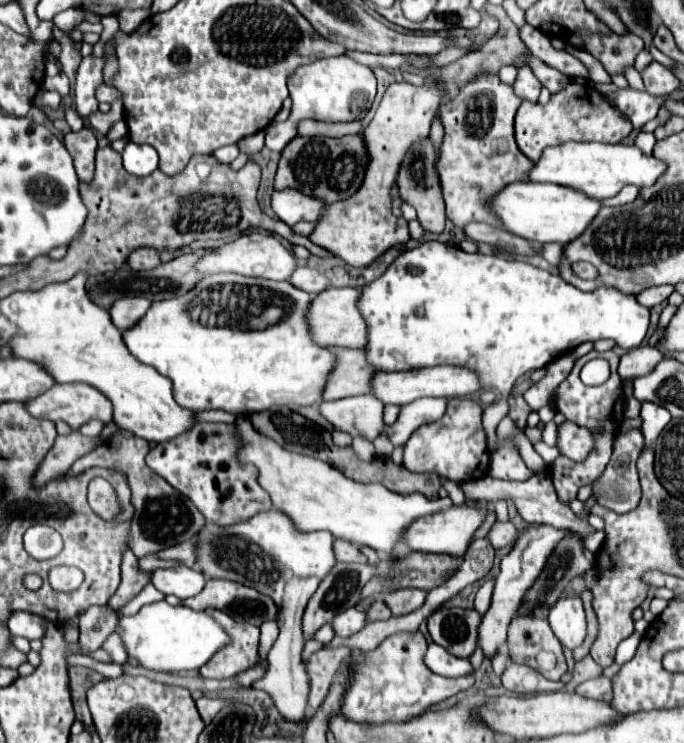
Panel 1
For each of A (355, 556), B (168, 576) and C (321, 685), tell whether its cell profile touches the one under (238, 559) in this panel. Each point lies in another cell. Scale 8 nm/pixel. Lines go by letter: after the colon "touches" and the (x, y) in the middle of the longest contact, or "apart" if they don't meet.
A: touches (334, 551)
B: touches (201, 571)
C: touches (309, 685)

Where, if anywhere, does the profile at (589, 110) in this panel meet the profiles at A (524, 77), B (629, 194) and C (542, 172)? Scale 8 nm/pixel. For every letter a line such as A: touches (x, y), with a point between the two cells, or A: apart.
A: touches (530, 101)
B: apart
C: touches (575, 140)

